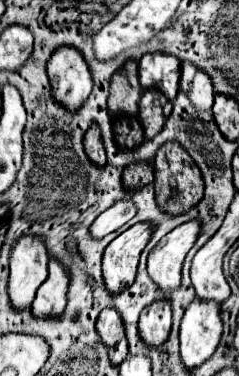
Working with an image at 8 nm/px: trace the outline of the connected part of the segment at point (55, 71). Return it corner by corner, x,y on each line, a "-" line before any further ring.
58,46
48,60
48,78
60,104
72,112
84,104
92,92
92,74
76,46

